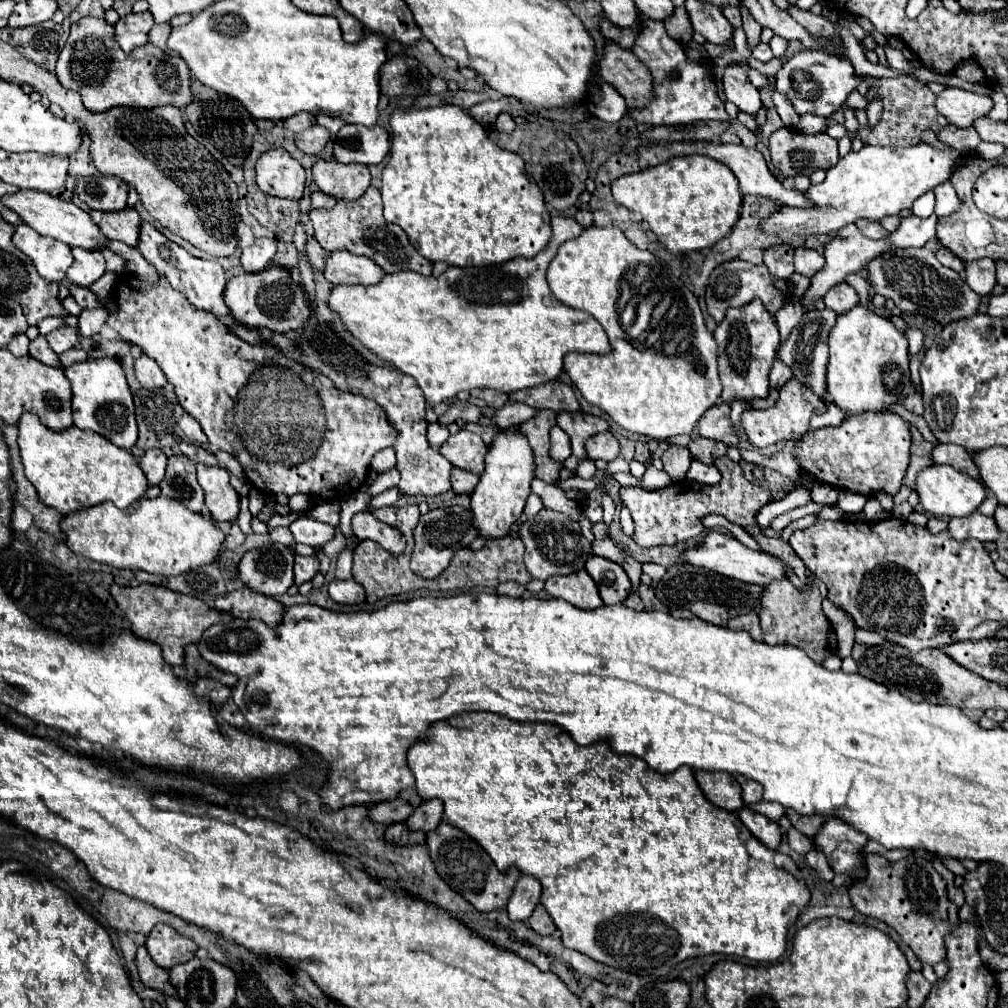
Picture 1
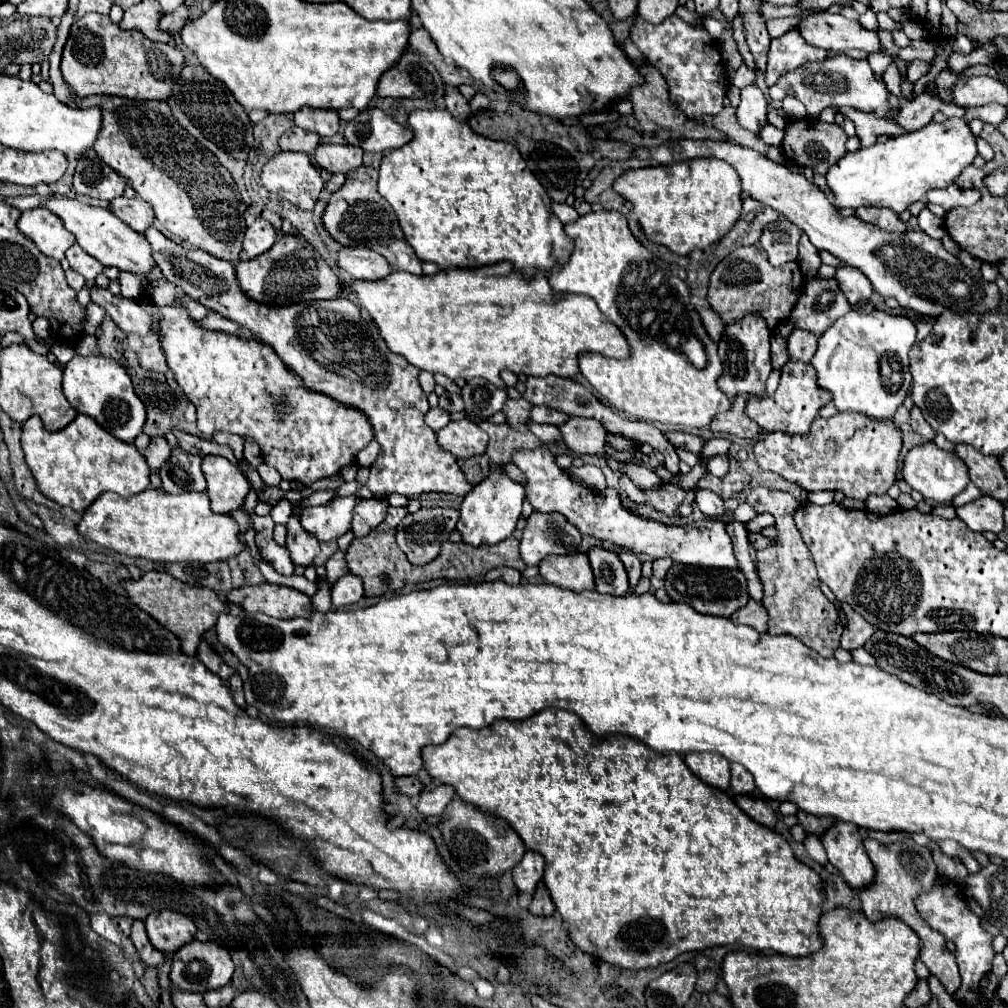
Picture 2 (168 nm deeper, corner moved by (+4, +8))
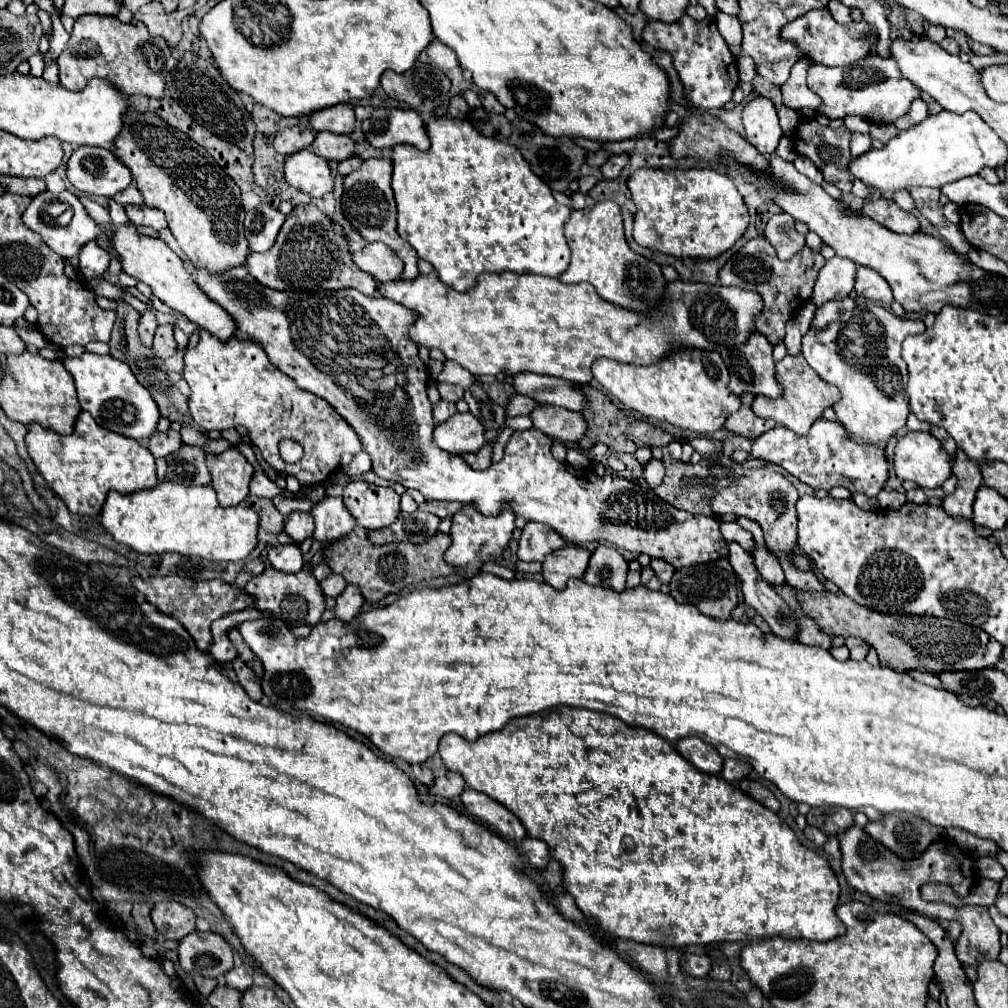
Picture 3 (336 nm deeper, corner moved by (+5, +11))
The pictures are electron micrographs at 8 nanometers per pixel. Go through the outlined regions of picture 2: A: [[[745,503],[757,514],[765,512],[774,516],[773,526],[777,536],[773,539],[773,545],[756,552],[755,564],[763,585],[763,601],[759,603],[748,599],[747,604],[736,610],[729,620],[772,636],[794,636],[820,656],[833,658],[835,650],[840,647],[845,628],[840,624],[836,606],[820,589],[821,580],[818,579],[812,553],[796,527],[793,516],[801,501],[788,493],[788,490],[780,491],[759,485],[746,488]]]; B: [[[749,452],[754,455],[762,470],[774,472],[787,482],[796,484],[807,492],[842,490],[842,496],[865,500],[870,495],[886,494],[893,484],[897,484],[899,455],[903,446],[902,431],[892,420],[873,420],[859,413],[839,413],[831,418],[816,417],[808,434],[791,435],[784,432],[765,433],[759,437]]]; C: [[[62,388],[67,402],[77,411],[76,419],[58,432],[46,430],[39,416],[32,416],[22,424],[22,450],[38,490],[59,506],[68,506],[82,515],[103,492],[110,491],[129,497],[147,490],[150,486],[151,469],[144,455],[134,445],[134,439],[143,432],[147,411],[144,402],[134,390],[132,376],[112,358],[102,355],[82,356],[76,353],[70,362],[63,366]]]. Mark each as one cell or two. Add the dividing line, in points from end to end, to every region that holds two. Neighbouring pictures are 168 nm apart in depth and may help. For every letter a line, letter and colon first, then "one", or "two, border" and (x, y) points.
A: two, border (761, 603), (767, 614), (767, 632)
B: one
C: two, border (77, 413), (89, 415), (103, 429), (109, 431), (115, 437), (133, 443)

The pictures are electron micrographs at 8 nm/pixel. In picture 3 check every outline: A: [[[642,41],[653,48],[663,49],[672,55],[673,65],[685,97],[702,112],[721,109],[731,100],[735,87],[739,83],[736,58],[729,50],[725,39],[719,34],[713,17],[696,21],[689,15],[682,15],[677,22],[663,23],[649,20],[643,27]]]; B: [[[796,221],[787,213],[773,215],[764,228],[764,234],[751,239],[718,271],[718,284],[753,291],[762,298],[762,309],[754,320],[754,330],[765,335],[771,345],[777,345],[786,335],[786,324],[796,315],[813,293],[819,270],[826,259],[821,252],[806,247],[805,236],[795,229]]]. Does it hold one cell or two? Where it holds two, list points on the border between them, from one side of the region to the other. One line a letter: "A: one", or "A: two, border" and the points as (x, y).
A: one
B: two, border (763, 234), (764, 238), (774, 248), (776, 256), (782, 260), (792, 257), (805, 247)

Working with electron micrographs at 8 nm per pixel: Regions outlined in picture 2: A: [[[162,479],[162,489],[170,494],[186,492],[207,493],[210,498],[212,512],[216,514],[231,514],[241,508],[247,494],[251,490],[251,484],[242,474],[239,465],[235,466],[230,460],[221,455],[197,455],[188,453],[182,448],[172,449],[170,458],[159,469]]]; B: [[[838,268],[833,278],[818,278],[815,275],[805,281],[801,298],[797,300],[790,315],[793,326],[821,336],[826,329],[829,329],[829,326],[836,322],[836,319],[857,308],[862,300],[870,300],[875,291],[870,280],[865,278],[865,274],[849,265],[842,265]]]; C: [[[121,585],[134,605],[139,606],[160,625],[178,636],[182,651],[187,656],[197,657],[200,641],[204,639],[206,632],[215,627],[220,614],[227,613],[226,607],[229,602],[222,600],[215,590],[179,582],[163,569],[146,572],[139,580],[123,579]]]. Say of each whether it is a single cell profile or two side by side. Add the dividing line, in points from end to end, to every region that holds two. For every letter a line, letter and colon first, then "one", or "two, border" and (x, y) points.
A: two, border (202, 456), (200, 465), (205, 477), (205, 490)
B: two, border (835, 277), (834, 279), (838, 283), (839, 288), (853, 308)
C: one

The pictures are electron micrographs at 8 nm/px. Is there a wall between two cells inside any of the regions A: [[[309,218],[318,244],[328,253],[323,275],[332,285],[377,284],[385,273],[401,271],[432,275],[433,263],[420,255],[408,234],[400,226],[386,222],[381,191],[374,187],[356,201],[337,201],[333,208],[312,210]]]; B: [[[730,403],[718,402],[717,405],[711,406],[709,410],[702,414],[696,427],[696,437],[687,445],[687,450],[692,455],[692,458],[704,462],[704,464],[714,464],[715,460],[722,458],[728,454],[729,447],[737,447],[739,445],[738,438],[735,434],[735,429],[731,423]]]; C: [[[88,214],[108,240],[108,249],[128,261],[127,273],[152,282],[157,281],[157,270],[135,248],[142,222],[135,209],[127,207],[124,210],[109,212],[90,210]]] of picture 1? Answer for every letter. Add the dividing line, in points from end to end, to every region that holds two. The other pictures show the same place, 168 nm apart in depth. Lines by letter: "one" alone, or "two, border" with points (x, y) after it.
A: two, border (328, 254), (334, 249), (343, 248), (348, 249), (352, 253), (366, 255), (384, 273)
B: two, border (697, 435), (716, 439), (728, 447)
C: two, border (108, 240), (119, 240), (128, 246), (134, 247)

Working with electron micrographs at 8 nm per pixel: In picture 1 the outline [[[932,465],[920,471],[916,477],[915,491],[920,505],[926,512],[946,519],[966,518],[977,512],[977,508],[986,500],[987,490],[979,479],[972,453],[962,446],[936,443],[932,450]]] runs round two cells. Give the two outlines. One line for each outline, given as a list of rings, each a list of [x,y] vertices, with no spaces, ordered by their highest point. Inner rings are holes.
[[[936,443],[932,450],[931,459],[933,464],[953,466],[963,474],[979,479],[979,472],[974,465],[972,453],[963,449],[962,446]]]
[[[933,464],[920,471],[916,477],[915,491],[918,493],[920,505],[926,512],[946,519],[966,518],[977,512],[977,508],[986,500],[987,490],[981,479],[963,474],[953,466]]]

